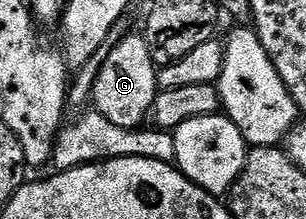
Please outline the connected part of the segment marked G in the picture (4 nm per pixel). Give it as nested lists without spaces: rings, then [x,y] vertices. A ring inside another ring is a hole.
[[[143,36],[124,37],[116,46],[114,45],[107,50],[108,58],[106,53],[103,58],[104,66],[92,85],[91,104],[102,115],[106,115],[110,123],[127,129],[138,129],[149,120],[152,112],[152,104],[158,92],[158,67],[150,59],[150,47]]]

